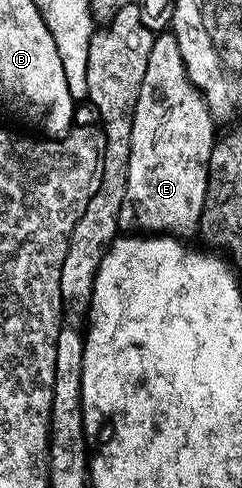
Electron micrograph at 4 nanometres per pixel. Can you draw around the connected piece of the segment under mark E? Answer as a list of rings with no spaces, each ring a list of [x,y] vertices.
[[[172,32],[159,33],[153,42],[152,51],[148,56],[148,67],[144,72],[144,80],[141,82],[140,94],[137,96],[137,104],[133,110],[132,134],[129,142],[129,164],[128,164],[128,185],[124,190],[124,199],[120,206],[118,215],[118,226],[124,232],[155,232],[158,234],[171,234],[178,238],[190,238],[199,231],[201,227],[202,212],[204,206],[204,194],[207,193],[207,172],[211,160],[211,150],[214,149],[216,139],[215,121],[212,120],[210,108],[206,100],[196,90],[188,78],[187,68],[184,66],[183,58],[180,56],[179,43]]]

